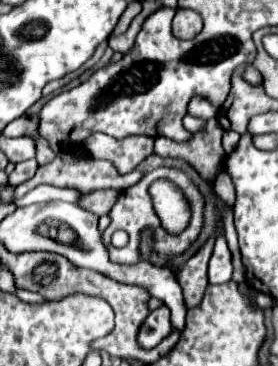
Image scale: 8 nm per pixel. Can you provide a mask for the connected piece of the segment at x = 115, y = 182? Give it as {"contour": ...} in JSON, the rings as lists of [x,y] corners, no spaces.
{"contour":[[[60,153],[52,163],[44,165],[44,167],[38,167],[36,175],[30,181],[26,181],[26,183],[16,187],[16,199],[22,197],[26,191],[34,189],[40,183],[48,183],[48,185],[56,185],[56,187],[74,187],[74,189],[80,189],[84,193],[90,193],[90,191],[96,191],[96,189],[122,191],[122,189],[138,183],[138,179],[142,179],[142,173],[138,169],[132,171],[132,173],[120,175],[110,161],[102,161],[102,159],[74,159],[68,153]]]}

